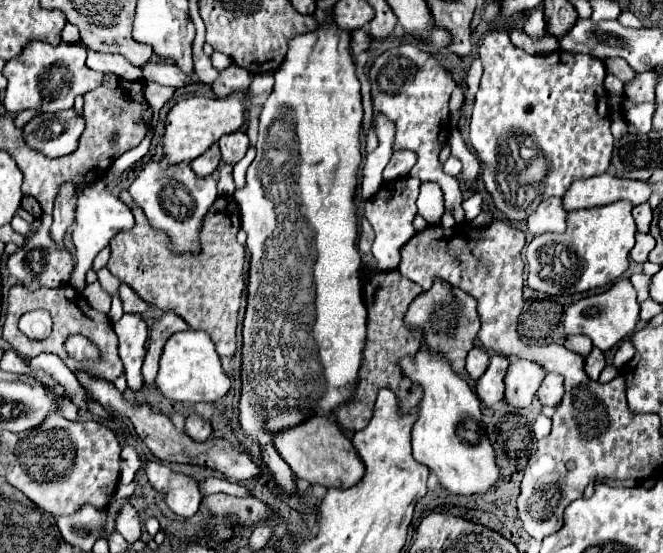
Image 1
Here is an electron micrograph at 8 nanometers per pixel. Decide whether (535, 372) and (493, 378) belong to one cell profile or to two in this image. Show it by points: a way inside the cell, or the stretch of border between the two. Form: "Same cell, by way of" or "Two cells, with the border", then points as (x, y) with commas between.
Two cells, with the border (503, 400), (505, 391), (504, 379), (511, 359)

